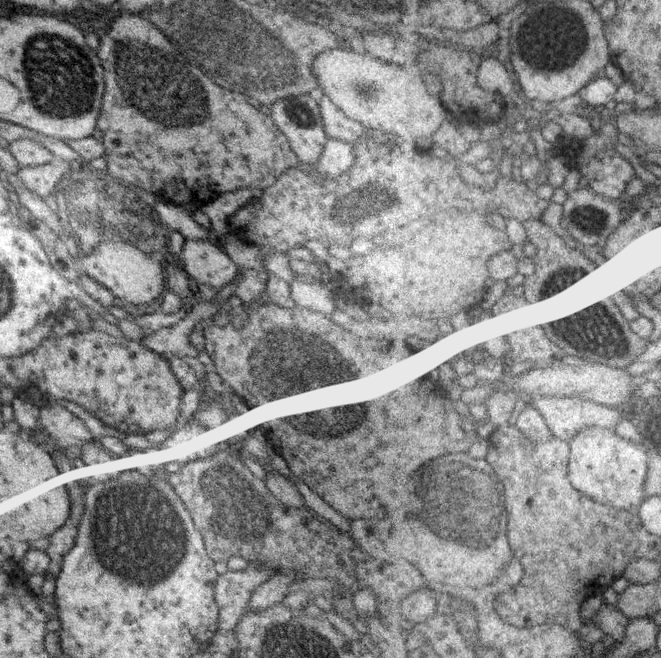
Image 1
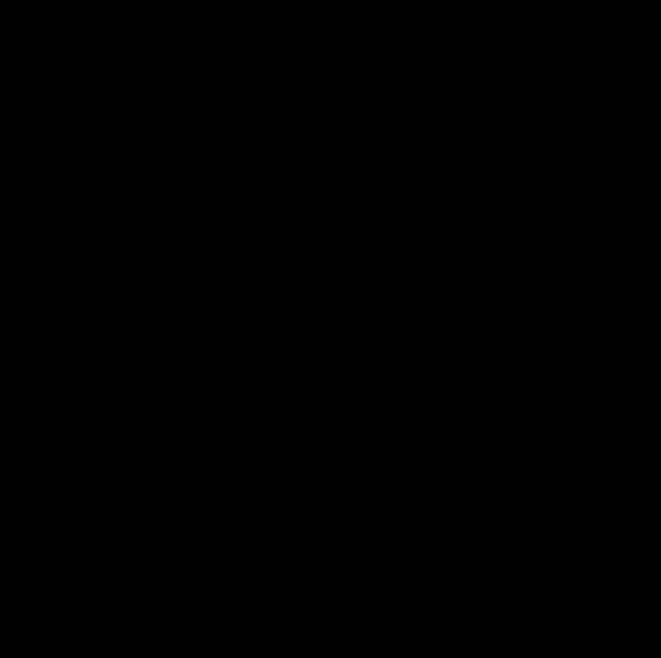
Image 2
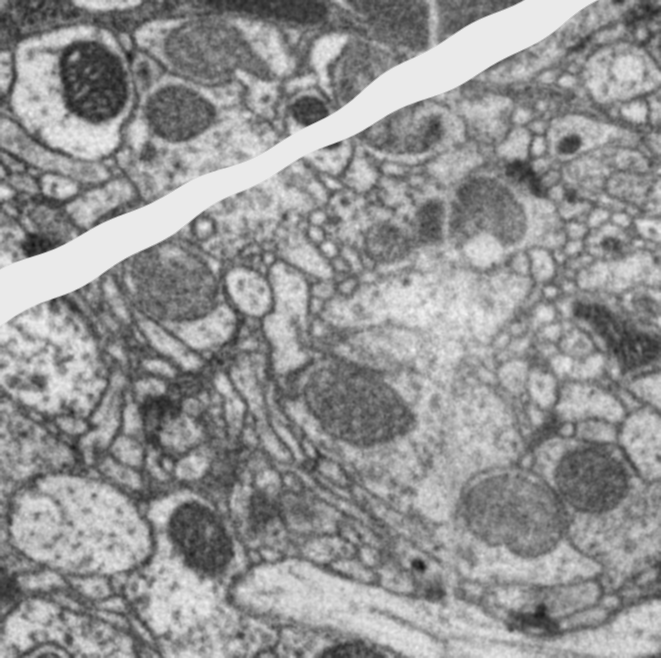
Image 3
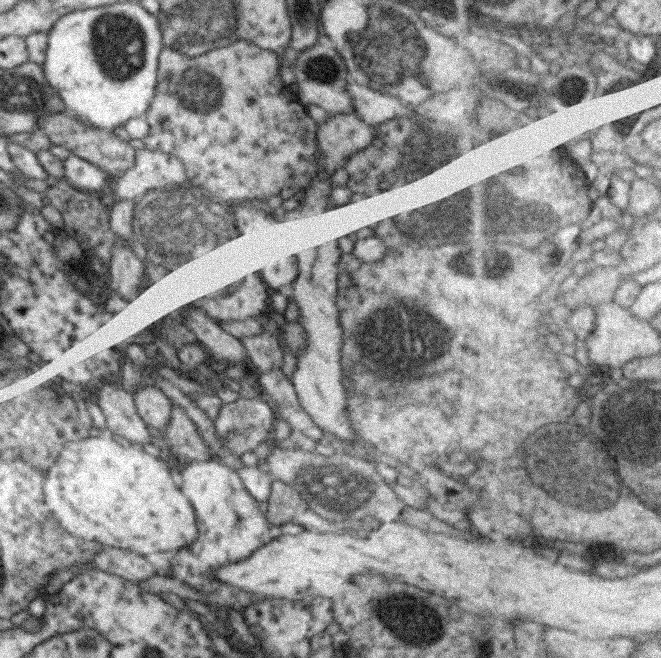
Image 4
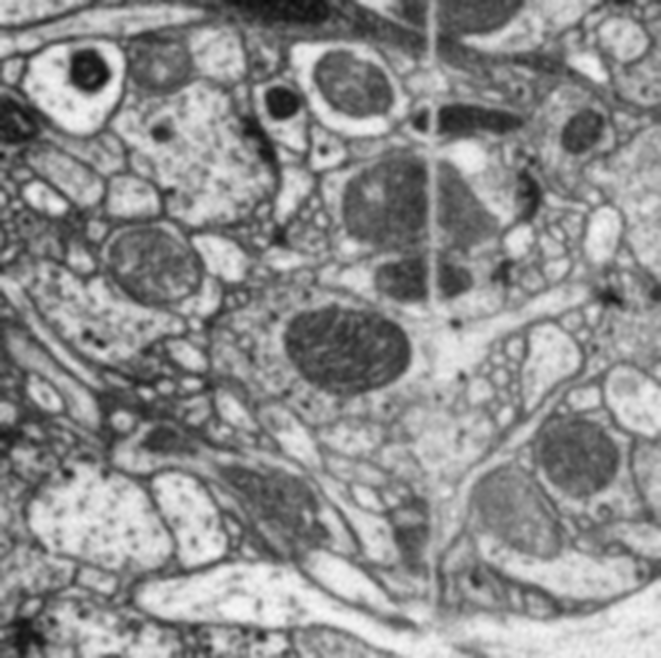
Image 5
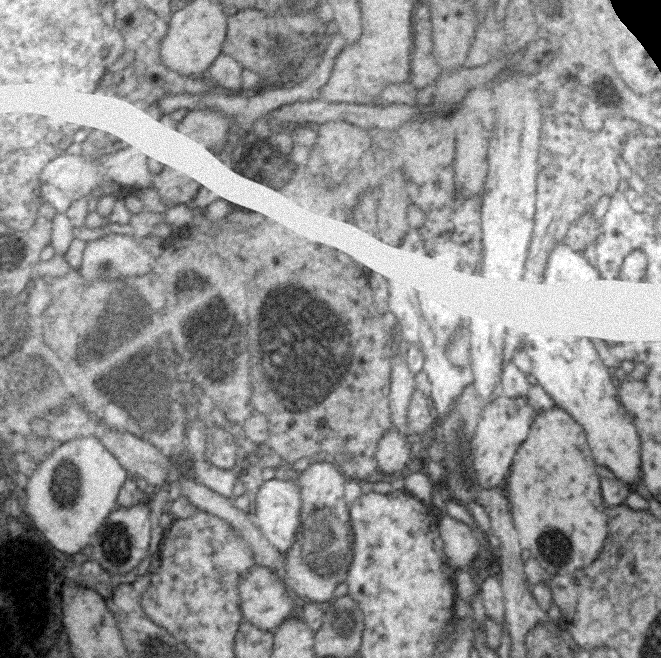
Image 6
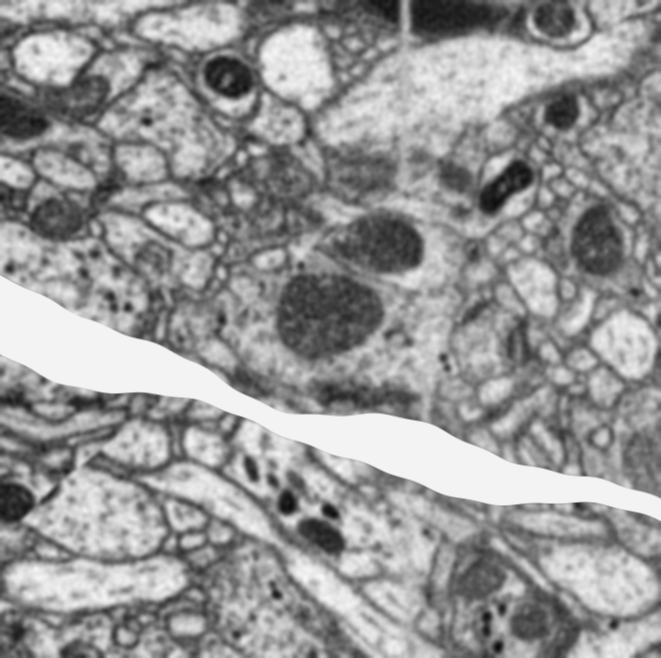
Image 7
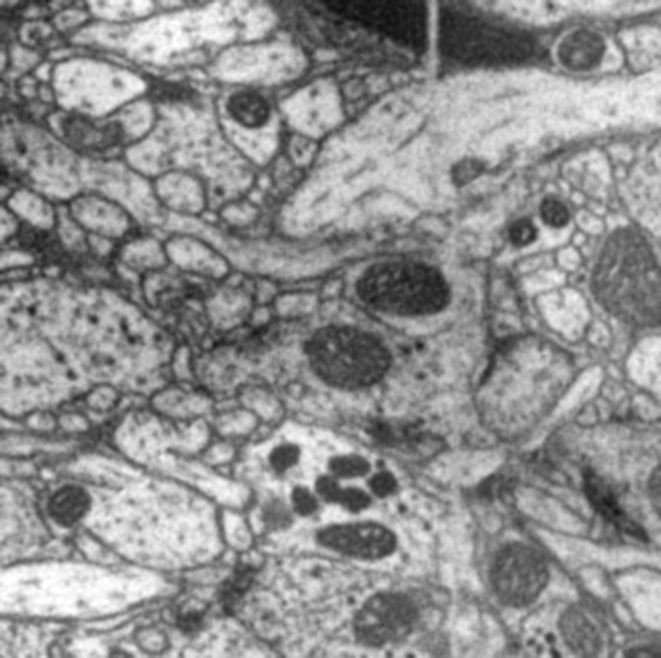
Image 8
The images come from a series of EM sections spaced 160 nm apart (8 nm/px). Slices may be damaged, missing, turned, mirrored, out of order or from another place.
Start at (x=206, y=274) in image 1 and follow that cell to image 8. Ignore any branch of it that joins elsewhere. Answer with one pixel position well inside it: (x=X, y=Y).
(x=185, y=254)

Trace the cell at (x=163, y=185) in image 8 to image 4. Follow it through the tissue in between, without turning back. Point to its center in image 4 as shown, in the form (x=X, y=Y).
(x=153, y=171)

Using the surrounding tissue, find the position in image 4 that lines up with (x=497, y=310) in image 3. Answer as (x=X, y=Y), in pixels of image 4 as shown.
(x=531, y=286)

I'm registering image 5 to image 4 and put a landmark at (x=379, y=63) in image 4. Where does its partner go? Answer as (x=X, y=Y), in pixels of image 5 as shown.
(x=350, y=104)

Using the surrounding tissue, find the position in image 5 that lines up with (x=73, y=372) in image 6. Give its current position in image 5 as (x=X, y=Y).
(x=442, y=149)

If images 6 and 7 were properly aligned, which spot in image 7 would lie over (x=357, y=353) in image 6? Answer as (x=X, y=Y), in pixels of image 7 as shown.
(x=297, y=360)

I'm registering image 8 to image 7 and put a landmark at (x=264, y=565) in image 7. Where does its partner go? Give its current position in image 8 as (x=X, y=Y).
(x=307, y=575)

